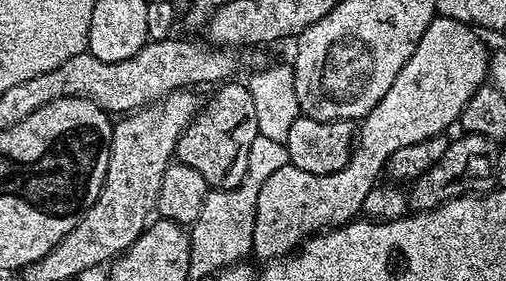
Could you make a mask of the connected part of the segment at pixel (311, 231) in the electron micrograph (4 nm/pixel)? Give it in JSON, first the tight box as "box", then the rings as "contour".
{"box":[254,17,490,261],"contour":[[[435,17],[428,25],[428,29],[424,29],[424,33],[420,37],[420,45],[416,45],[416,53],[412,53],[412,57],[408,57],[408,61],[404,65],[404,69],[400,69],[400,73],[396,73],[396,81],[392,81],[392,89],[388,89],[388,93],[384,93],[384,97],[380,97],[380,101],[376,105],[376,109],[372,109],[366,118],[361,120],[360,126],[356,131],[356,146],[354,154],[351,155],[348,165],[344,169],[340,169],[331,175],[309,175],[300,169],[288,166],[280,169],[276,173],[272,173],[272,177],[268,177],[268,181],[264,181],[264,189],[260,189],[260,197],[256,201],[256,229],[254,230],[254,250],[255,256],[259,255],[262,261],[278,261],[283,257],[299,250],[302,244],[311,236],[317,235],[323,231],[331,230],[335,227],[342,226],[343,223],[351,222],[359,218],[362,206],[364,205],[364,197],[372,188],[383,178],[384,168],[388,157],[392,153],[396,153],[396,149],[404,149],[404,145],[416,145],[416,141],[424,141],[430,139],[434,135],[441,135],[449,132],[449,127],[459,122],[464,105],[468,105],[468,101],[472,97],[472,93],[476,93],[478,87],[483,86],[487,82],[488,72],[490,69],[490,56],[488,47],[482,44],[482,39],[478,35],[471,24],[461,23],[455,19],[447,19],[445,17]]]}

